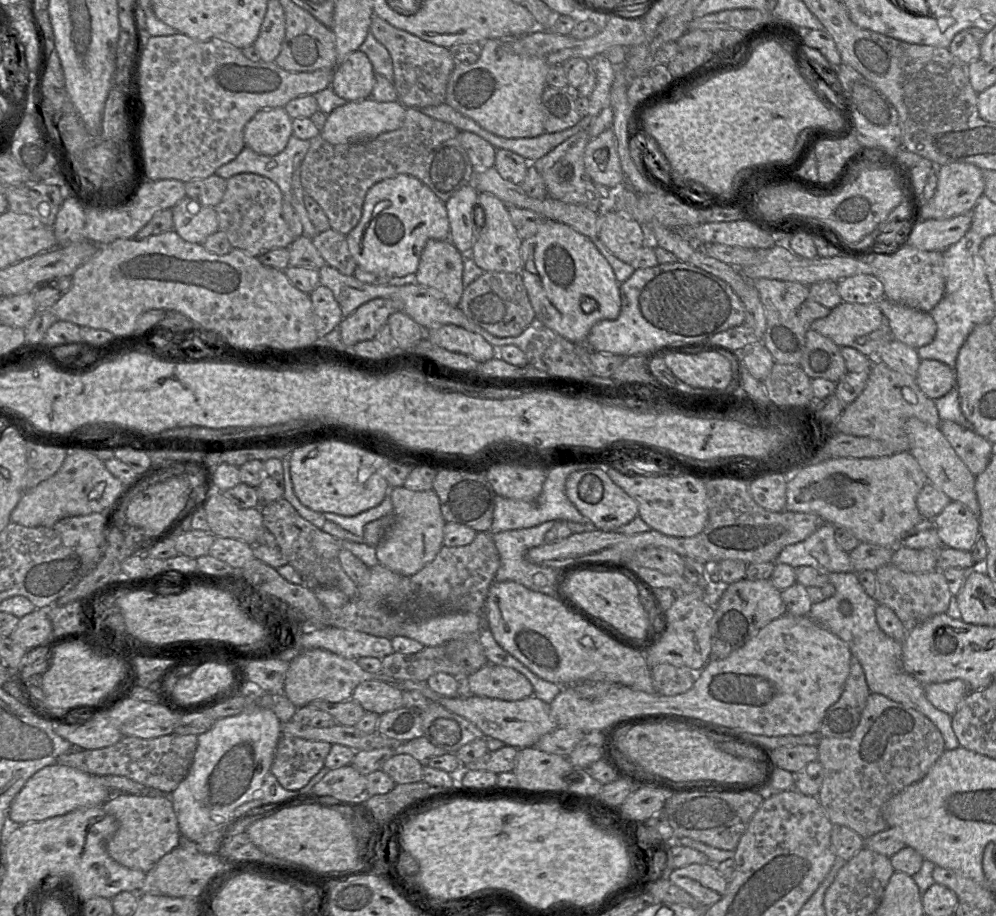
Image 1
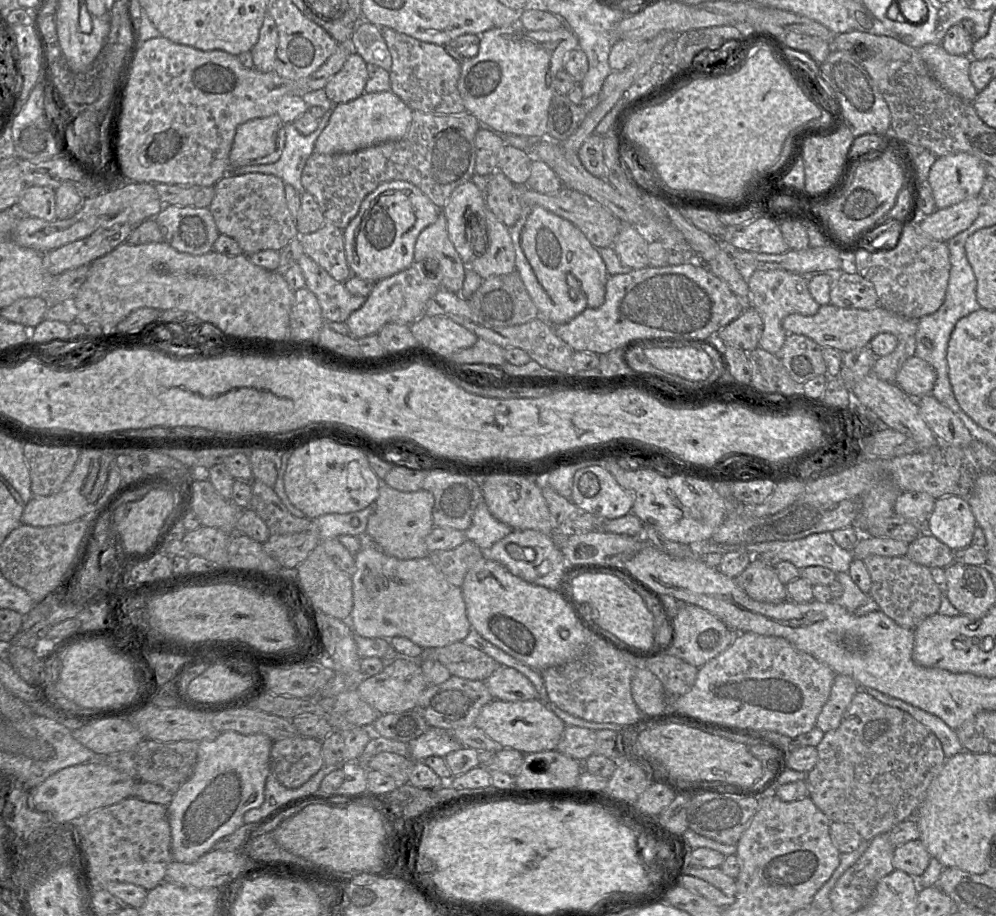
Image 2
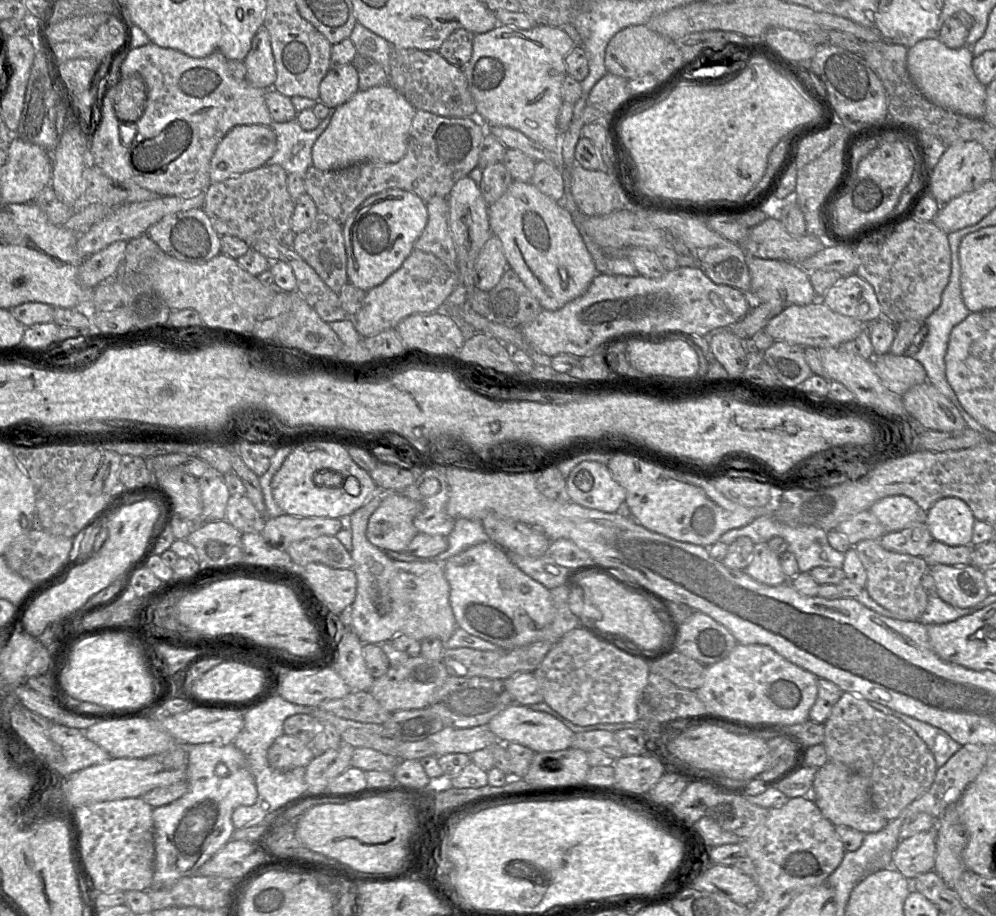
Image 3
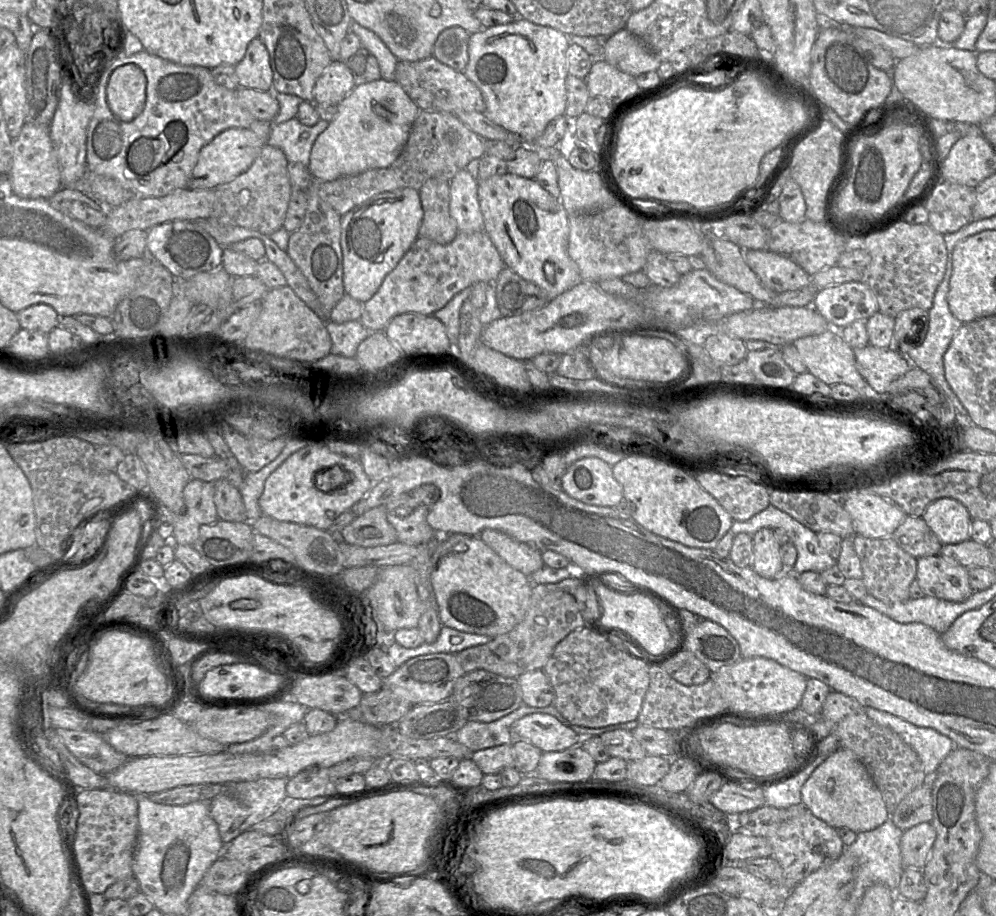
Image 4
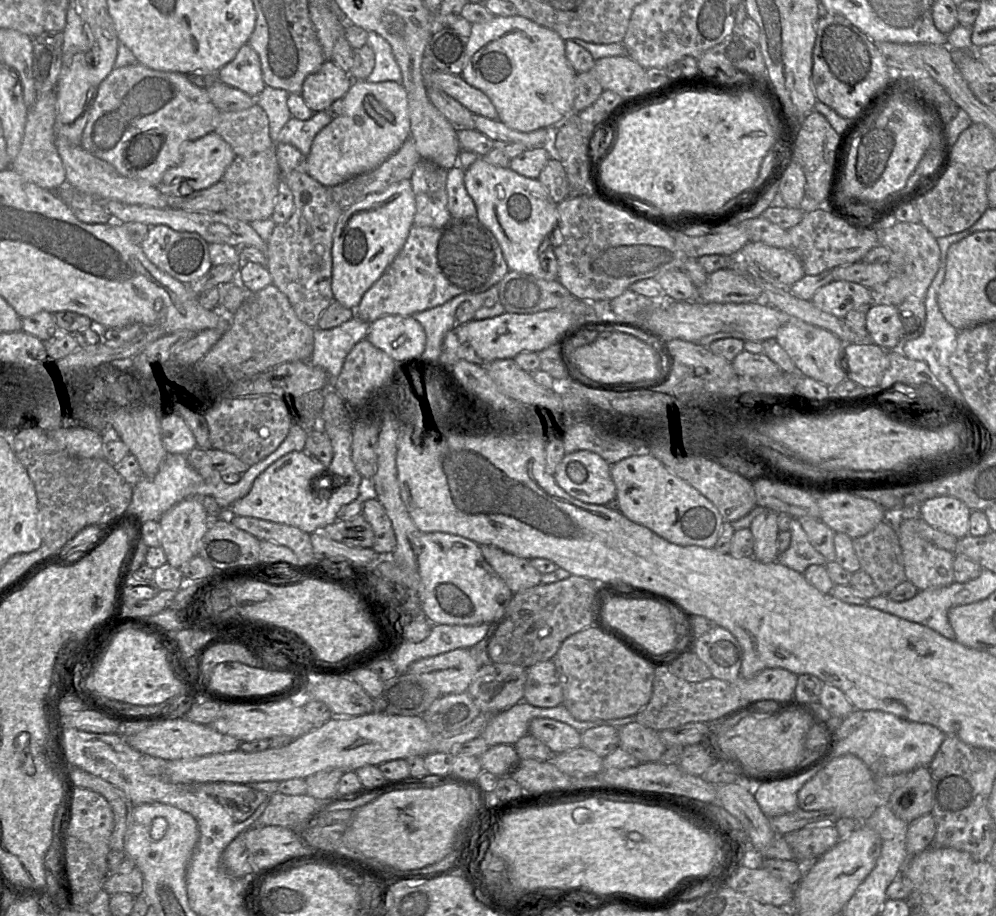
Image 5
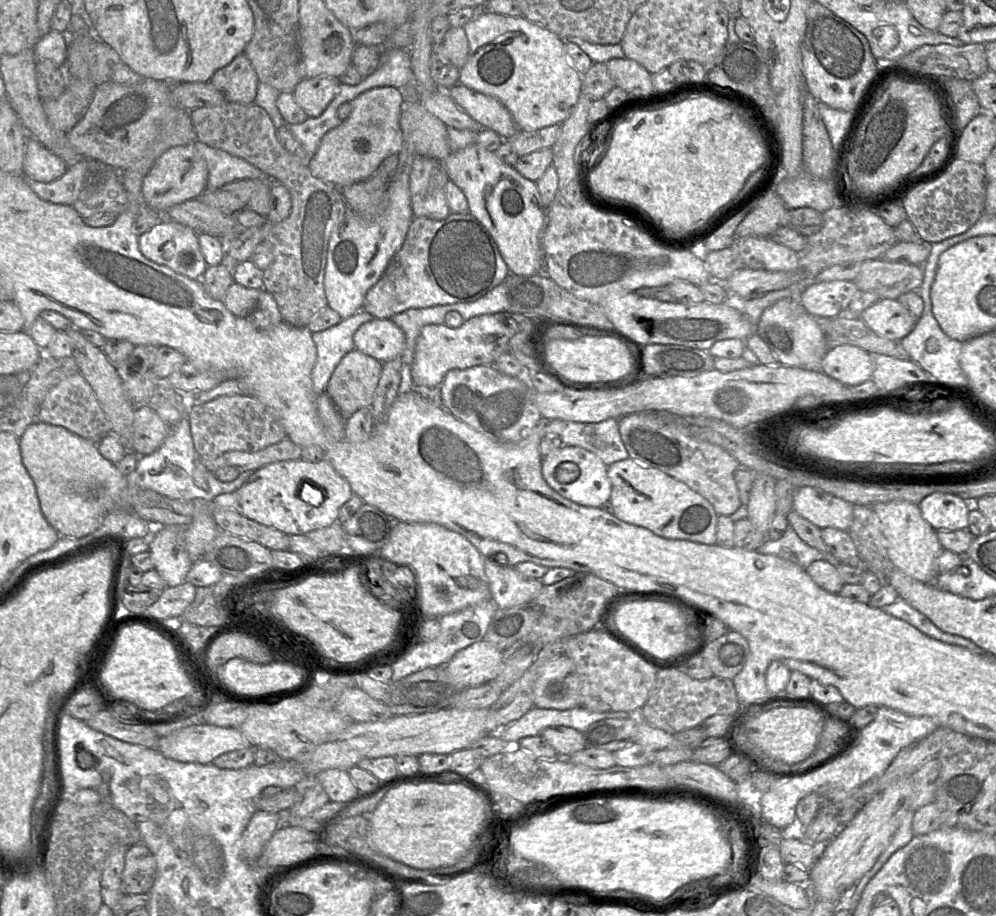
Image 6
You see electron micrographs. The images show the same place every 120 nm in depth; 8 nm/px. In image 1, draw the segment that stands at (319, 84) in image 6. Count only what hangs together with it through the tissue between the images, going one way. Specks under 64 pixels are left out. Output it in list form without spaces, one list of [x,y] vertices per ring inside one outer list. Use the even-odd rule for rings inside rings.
[[[360,49],[348,54],[334,69],[331,87],[347,102],[371,97],[375,85],[373,65]]]

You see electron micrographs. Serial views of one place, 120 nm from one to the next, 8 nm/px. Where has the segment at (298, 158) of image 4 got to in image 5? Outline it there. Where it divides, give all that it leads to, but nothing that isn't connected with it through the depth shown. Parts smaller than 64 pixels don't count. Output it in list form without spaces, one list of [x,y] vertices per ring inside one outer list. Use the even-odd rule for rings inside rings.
[[[265,86],[256,97],[269,119],[269,133],[274,142],[288,143],[308,156],[315,136],[331,121],[326,111],[314,112],[308,120],[292,117],[287,105],[289,92]]]

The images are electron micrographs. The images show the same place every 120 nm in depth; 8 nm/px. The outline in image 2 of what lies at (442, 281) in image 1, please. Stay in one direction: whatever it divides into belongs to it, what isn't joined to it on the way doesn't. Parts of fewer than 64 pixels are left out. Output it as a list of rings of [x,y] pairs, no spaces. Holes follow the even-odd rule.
[[[441,209],[437,220],[425,228],[417,238],[414,262],[436,259],[442,270],[441,287],[460,293],[466,274],[466,265],[449,239],[447,220]]]

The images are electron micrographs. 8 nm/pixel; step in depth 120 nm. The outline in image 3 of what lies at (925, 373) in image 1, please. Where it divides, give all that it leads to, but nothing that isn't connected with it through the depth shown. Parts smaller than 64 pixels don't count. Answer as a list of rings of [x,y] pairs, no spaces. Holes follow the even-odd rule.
[[[890,352],[885,353],[883,355],[875,355],[874,353],[874,357],[872,359],[866,359],[866,360],[871,360],[876,368],[876,373],[879,376],[882,384],[888,388],[890,391],[899,394],[899,395],[903,395],[907,390],[909,390],[911,387],[917,385],[917,384],[921,384],[924,383],[925,381],[927,381],[927,374],[926,371],[924,369],[924,367],[922,366],[922,364],[920,362],[918,362],[917,360],[915,360],[912,356],[910,355],[894,355],[891,354]]]

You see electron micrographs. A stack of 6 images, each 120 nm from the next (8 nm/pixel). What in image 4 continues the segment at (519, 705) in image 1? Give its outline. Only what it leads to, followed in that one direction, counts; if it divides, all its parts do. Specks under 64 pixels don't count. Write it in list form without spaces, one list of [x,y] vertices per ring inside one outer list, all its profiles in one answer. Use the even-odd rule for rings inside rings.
[[[544,713],[528,714],[512,724],[515,738],[522,738],[542,752],[558,752],[579,745],[581,737],[557,718]]]

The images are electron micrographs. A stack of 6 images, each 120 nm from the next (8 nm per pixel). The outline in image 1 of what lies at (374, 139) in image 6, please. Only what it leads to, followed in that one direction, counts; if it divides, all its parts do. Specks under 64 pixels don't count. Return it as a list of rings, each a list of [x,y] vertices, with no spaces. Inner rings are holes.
[[[369,97],[363,100],[349,101],[328,114],[326,123],[321,128],[321,136],[331,144],[363,142],[400,128],[405,119],[406,109],[407,107],[398,100],[379,102]]]

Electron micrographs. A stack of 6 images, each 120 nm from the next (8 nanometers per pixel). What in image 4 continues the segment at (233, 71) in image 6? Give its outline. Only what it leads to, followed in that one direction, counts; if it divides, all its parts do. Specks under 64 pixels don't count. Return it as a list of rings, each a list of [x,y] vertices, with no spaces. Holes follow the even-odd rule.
[[[258,37],[249,43],[244,58],[234,68],[238,87],[272,91],[273,72],[269,53]]]

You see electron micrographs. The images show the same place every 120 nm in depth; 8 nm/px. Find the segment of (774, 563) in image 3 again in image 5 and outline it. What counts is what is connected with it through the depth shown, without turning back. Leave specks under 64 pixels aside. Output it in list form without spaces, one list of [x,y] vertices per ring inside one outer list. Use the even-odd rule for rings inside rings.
[[[765,508],[758,514],[750,525],[754,538],[754,558],[762,563],[771,563],[777,560],[779,550],[777,536],[778,513],[770,508]]]

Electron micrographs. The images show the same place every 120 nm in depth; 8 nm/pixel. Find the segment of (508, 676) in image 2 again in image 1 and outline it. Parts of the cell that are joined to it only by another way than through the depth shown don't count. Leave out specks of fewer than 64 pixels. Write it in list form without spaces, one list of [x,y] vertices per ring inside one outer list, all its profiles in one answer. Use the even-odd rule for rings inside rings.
[[[487,662],[462,681],[459,695],[477,695],[506,701],[521,700],[533,695],[533,686],[517,670]]]

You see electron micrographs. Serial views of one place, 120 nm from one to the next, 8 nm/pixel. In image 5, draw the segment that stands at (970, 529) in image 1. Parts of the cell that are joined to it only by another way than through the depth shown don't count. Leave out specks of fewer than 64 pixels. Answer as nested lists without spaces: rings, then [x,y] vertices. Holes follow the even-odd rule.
[[[937,496],[927,499],[914,513],[933,528],[951,534],[957,539],[969,535],[972,510],[958,498]]]

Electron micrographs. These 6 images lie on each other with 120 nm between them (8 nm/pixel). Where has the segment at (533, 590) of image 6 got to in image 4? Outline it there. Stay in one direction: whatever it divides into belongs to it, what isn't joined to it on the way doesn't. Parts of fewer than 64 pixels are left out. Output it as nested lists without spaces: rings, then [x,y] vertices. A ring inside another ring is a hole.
[[[490,528],[481,531],[479,537],[511,567],[526,576],[531,576],[544,566],[542,552],[535,546],[517,541],[501,531]]]

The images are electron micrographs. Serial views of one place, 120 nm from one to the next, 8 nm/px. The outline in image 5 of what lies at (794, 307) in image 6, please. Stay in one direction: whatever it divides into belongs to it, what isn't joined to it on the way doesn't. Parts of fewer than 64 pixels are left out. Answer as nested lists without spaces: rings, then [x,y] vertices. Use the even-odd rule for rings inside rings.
[[[791,317],[789,323],[779,328],[775,339],[790,356],[800,375],[810,377],[831,389],[847,379],[842,368],[844,344],[832,332]]]

